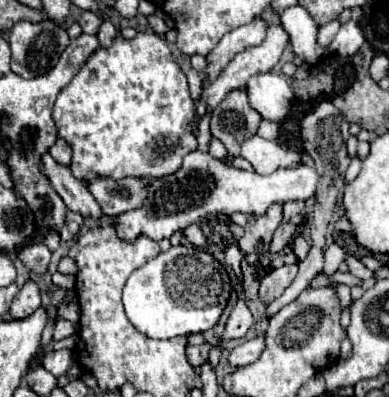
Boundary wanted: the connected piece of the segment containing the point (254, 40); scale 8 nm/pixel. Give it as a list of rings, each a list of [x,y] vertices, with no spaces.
[[[254,17],[254,21],[226,33],[220,39],[220,43],[212,49],[212,53],[206,57],[208,69],[204,83],[210,83],[238,53],[242,53],[248,47],[260,45],[266,39],[266,29],[268,29],[266,21],[262,17]]]

